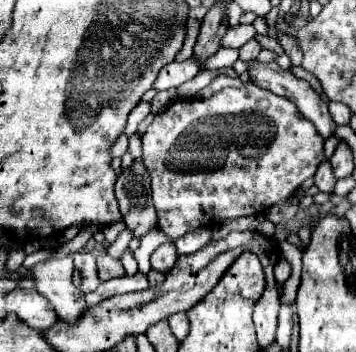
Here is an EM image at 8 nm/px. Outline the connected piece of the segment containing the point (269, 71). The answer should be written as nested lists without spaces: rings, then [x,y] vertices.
[[[250,59],[246,61],[246,65],[248,65],[248,75],[256,85],[272,93],[278,93],[280,97],[290,99],[300,109],[300,113],[314,123],[322,139],[334,135],[336,123],[332,121],[328,105],[318,97],[318,93],[308,85],[308,81],[294,77],[290,71],[282,71],[274,61],[262,63]]]

